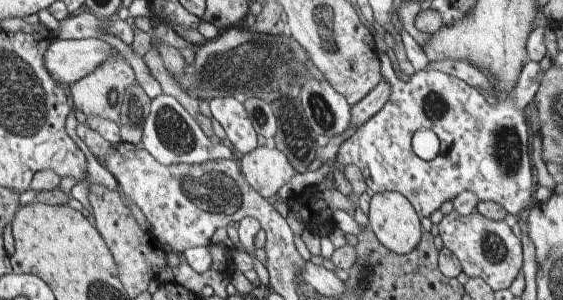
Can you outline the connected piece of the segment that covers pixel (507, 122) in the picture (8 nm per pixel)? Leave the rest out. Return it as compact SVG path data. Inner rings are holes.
M380 51L381 58L381 73L384 74L385 82L390 85L390 96L388 103L372 117L371 120L366 121L360 128L356 129L356 132L349 137L349 139L342 142L339 147L339 152L333 164L340 167L345 167L346 165L353 164L356 165L361 173L364 174L364 177L368 184L368 191L371 194L385 192L399 192L404 194L406 198L412 205L416 208L416 212L420 214L421 217L429 217L433 212L436 212L441 207L441 204L448 199L454 200L459 193L462 191L472 191L475 195L478 195L480 200L490 201L498 203L500 206L503 206L508 213L512 213L514 216L519 216L521 212L530 204L531 196L534 195L533 192L533 174L531 173L531 139L527 139L527 119L526 109L527 105L534 101L537 90L543 81L544 72L541 71L541 65L539 62L529 59L524 65L524 69L521 73L520 81L516 85L515 89L511 93L502 93L497 100L495 105L491 105L479 91L475 91L474 87L469 87L467 83L461 80L458 77L455 77L453 74L443 73L439 70L433 70L431 67L425 70L419 70L417 73L413 74L410 77L408 82L403 82L399 78L395 77L393 74L392 64L389 60L387 54L383 51ZM419 128L429 128L433 130L440 141L440 150L439 155L432 160L424 160L417 156L412 151L412 135Z

